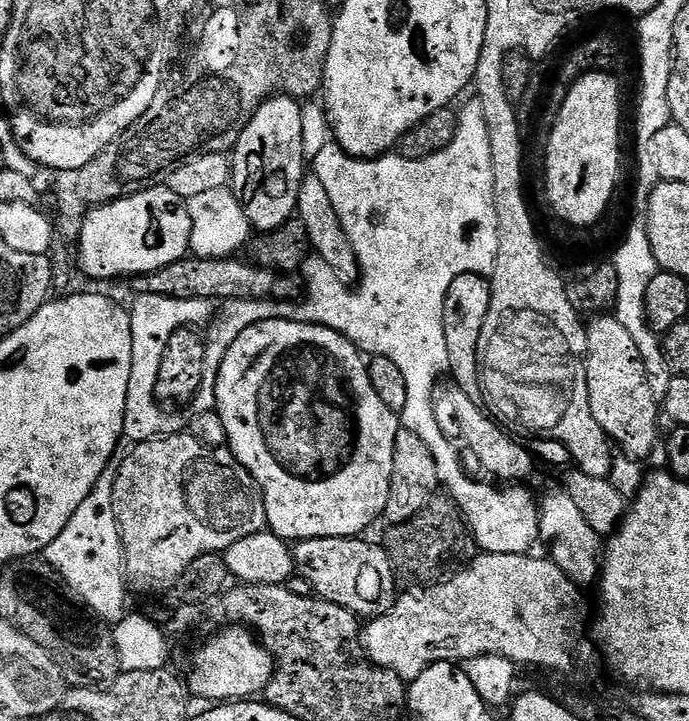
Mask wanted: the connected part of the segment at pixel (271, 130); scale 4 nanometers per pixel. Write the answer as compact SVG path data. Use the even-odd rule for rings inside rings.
M272 96L260 104L231 153L230 187L243 204L246 218L257 233L273 232L287 220L293 219L298 190L306 175L302 108L303 105L295 97Z

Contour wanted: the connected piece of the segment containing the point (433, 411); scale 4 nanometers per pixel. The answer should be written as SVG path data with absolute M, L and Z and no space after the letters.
M478 102L468 104L464 109L459 109L458 115L458 130L454 142L450 142L450 146L446 146L441 152L435 152L433 156L427 156L421 160L407 160L399 154L385 154L377 156L374 160L360 160L357 156L346 154L340 149L340 145L333 142L318 150L311 157L311 171L322 181L322 186L326 186L326 190L330 193L330 202L334 202L334 210L338 214L338 218L342 222L342 230L346 234L346 238L351 242L356 250L356 259L360 261L360 278L357 292L352 292L349 296L344 296L339 300L336 297L336 284L338 285L338 277L334 270L330 270L330 266L323 258L315 254L309 255L308 261L305 262L302 269L302 277L308 283L308 297L301 302L300 308L295 308L295 303L281 302L275 298L270 300L226 300L219 305L220 313L212 320L212 325L208 328L208 336L206 332L206 347L208 349L208 357L206 358L206 370L202 378L202 386L198 390L194 401L194 408L197 413L210 412L216 406L216 379L220 373L220 364L226 358L226 350L230 350L230 346L234 346L234 341L237 340L238 334L242 334L242 330L250 330L250 326L254 326L258 322L266 322L267 320L300 320L303 324L321 324L324 328L334 330L338 334L342 334L347 340L352 343L355 348L359 348L361 353L367 354L369 357L381 356L382 358L390 358L390 362L394 362L398 366L398 370L402 370L403 376L406 377L406 406L400 411L399 418L403 428L410 430L414 434L418 434L418 438L422 438L422 442L426 442L426 446L430 450L430 454L434 454L434 462L438 466L438 478L440 479L440 488L456 503L458 510L464 515L464 521L468 524L468 531L471 539L480 547L481 553L489 552L490 554L528 554L533 551L532 548L538 544L540 540L540 510L538 507L537 497L532 497L528 492L499 492L495 488L497 485L483 484L480 480L475 480L470 473L464 469L464 464L460 461L461 449L455 448L452 445L452 440L446 433L440 429L441 417L438 415L436 406L436 390L441 383L440 372L442 374L448 372L448 355L446 354L446 334L444 333L444 307L446 306L446 294L450 294L450 285L454 283L454 278L458 278L462 274L478 274L479 276L491 277L494 266L498 262L498 242L500 241L500 227L498 226L498 210L496 209L496 195L494 194L494 166L492 165L492 151L490 150L490 130L486 130L486 114L482 110L482 106Z

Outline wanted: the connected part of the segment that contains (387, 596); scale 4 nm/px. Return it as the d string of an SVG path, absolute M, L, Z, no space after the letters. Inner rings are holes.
M339 536L302 540L292 548L292 557L296 572L314 586L319 599L342 606L357 618L375 618L396 605L398 577L388 549L364 539L368 538Z

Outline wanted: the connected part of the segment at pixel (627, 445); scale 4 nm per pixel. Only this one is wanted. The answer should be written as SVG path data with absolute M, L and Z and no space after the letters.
M615 314L593 316L587 321L588 330L588 389L590 390L590 410L594 414L594 422L602 426L602 430L613 445L620 444L623 455L633 458L645 458L656 448L656 439L660 436L660 420L662 408L658 403L658 393L650 386L650 378L646 374L646 366L642 354L638 354L638 345L630 338L630 330L618 322Z

